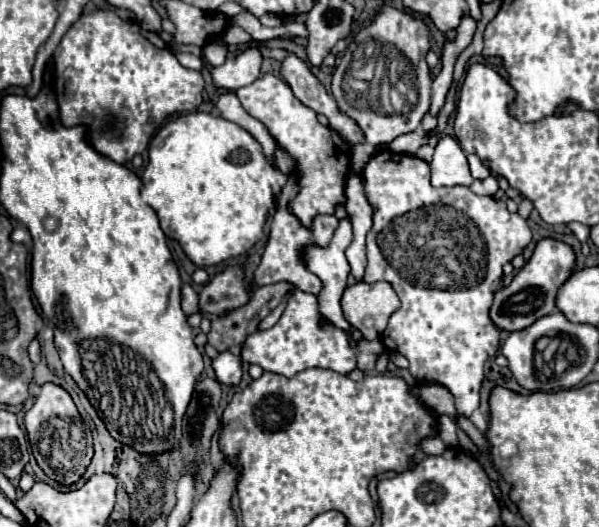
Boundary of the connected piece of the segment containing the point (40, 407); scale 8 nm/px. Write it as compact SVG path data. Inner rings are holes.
M45 383L41 387L35 405L25 413L25 429L33 449L33 457L49 479L65 487L71 487L81 479L93 457L91 431L87 425L83 425L71 395L63 387L55 383Z

